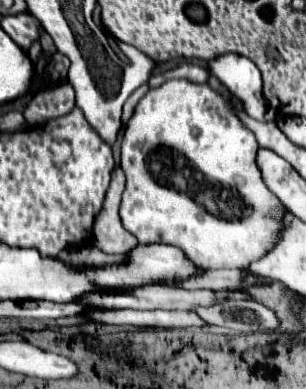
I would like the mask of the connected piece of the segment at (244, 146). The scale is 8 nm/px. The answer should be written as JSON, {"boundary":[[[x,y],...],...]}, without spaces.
{"boundary":[[[179,78],[151,88],[135,106],[121,144],[121,168],[127,184],[119,216],[125,230],[141,244],[159,242],[179,246],[203,268],[247,270],[253,260],[261,260],[279,244],[285,230],[283,216],[287,214],[287,208],[263,184],[259,166],[255,164],[255,150],[259,150],[255,134],[241,124],[229,102],[207,82],[195,84]]]}

